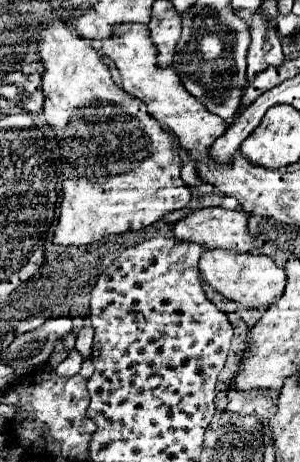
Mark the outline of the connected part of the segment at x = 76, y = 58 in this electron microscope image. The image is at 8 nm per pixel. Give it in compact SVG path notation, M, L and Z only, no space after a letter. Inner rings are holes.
M51 21L45 29L37 27L37 31L41 35L41 41L37 43L39 55L45 65L43 115L49 127L55 131L59 145L67 145L71 155L61 165L63 203L53 241L57 245L89 245L109 235L139 231L157 223L163 215L183 209L191 199L191 189L181 179L183 163L179 157L179 139L169 133L167 127L161 127L147 113L147 107L141 101L127 97L127 93L113 83L111 73L101 61L99 53L71 27L61 21ZM97 97L105 97L105 107L99 105Z

